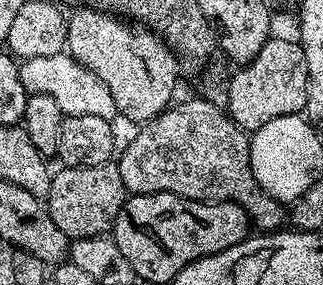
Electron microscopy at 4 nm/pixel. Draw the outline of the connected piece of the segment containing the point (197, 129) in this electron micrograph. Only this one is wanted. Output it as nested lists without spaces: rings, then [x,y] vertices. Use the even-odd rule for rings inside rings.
[[[204,97],[190,99],[179,107],[174,105],[163,111],[157,119],[151,119],[139,131],[142,132],[123,151],[121,148],[116,159],[120,177],[130,195],[172,193],[201,203],[235,203],[246,210],[251,224],[262,233],[277,232],[281,228],[278,226],[287,222],[287,208],[268,193],[264,193],[256,177],[252,177],[250,135],[237,127],[229,114],[215,103],[209,103]]]

